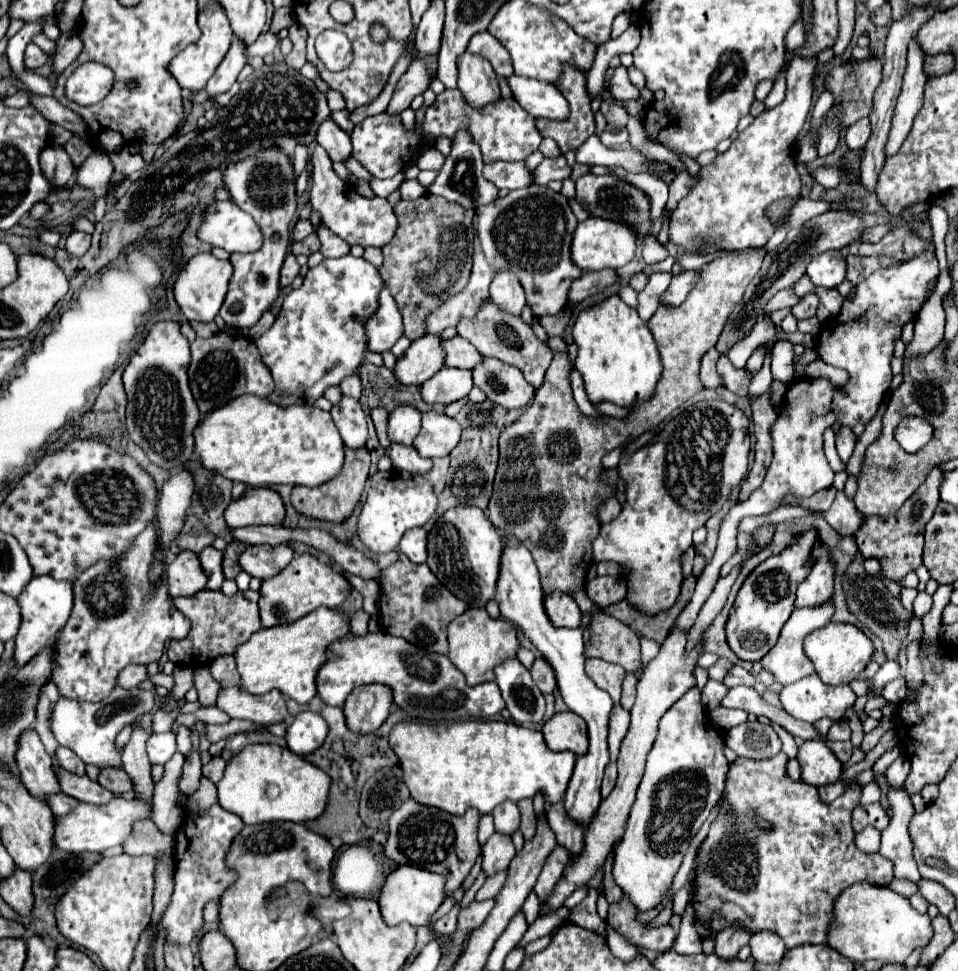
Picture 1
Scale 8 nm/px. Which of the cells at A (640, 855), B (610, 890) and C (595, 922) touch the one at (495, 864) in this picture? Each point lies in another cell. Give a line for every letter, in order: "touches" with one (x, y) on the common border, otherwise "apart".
A: apart
B: apart
C: apart

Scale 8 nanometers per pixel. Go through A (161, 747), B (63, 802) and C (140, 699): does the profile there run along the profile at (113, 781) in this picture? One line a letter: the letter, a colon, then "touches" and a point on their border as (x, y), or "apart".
A: apart
B: apart
C: touches (110, 769)

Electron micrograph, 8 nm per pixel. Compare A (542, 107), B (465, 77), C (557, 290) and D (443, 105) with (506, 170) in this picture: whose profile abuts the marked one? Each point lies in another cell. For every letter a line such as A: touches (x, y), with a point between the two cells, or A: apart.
A: apart
B: apart
C: touches (522, 187)
D: touches (505, 160)

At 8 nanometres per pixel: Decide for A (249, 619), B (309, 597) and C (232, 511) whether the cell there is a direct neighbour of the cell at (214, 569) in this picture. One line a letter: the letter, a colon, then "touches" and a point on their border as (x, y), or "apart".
A: touches (212, 589)
B: apart
C: apart

